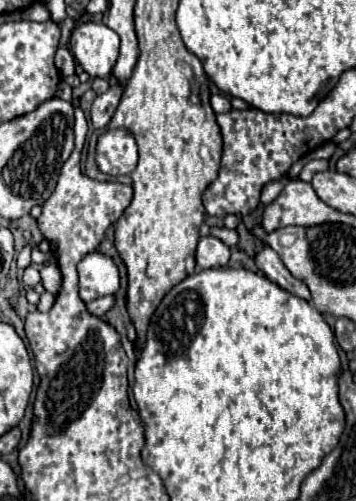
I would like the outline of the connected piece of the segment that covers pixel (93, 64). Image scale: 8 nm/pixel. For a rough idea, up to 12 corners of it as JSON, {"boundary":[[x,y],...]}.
{"boundary":[[78,24],[70,52],[90,78],[112,74],[118,34]]}

